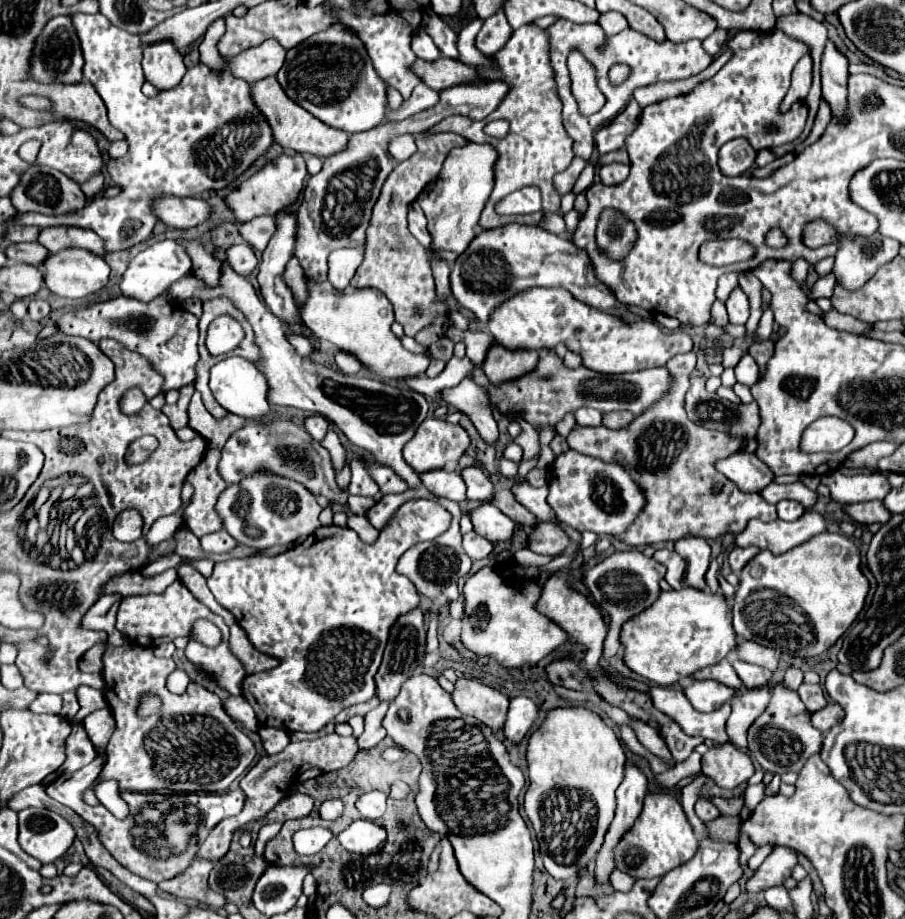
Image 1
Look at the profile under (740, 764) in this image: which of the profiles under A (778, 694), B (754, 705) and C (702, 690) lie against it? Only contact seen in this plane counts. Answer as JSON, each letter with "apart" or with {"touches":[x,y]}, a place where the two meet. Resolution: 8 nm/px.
{"A":{"touches":[751,757]},"B":{"touches":[737,746]},"C":"apart"}

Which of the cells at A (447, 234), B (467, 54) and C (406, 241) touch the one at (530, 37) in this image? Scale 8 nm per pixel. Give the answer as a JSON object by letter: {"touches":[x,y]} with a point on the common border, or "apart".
{"A":{"touches":[492,171]},"B":{"touches":[484,65]},"C":{"touches":[447,132]}}

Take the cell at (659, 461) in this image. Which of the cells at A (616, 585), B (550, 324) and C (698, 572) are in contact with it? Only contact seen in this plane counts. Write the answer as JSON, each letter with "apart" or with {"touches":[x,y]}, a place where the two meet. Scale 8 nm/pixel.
{"A":{"touches":[633,547]},"B":{"touches":[677,354]},"C":{"touches":[692,535]}}

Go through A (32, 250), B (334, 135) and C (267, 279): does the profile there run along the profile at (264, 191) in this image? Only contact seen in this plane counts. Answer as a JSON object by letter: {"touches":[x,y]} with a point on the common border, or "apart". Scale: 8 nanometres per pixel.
{"A":"apart","B":{"touches":[295,152]},"C":{"touches":[283,211]}}

